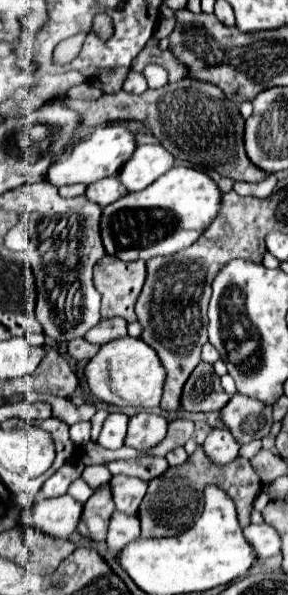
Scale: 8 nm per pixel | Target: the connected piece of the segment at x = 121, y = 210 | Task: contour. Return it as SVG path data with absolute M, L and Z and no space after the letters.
M173 167L143 191L129 193L107 205L101 215L101 239L109 255L123 261L149 261L157 255L173 255L187 249L213 223L221 209L217 183L203 171L191 167Z

